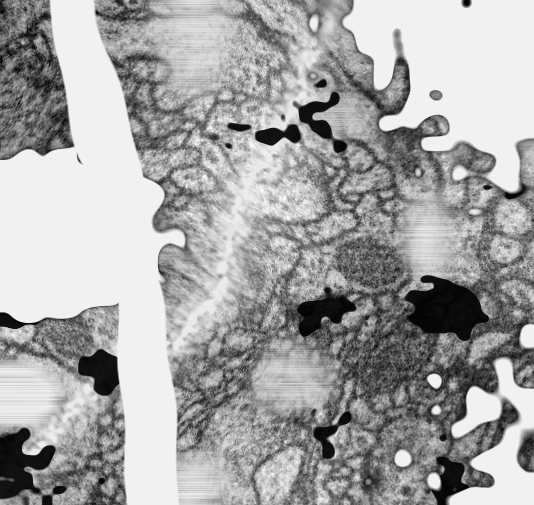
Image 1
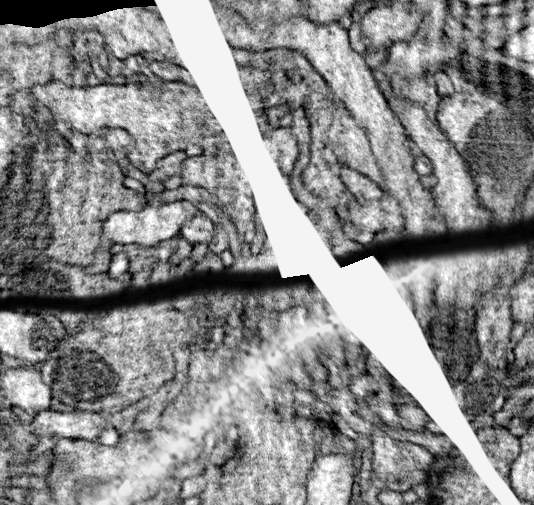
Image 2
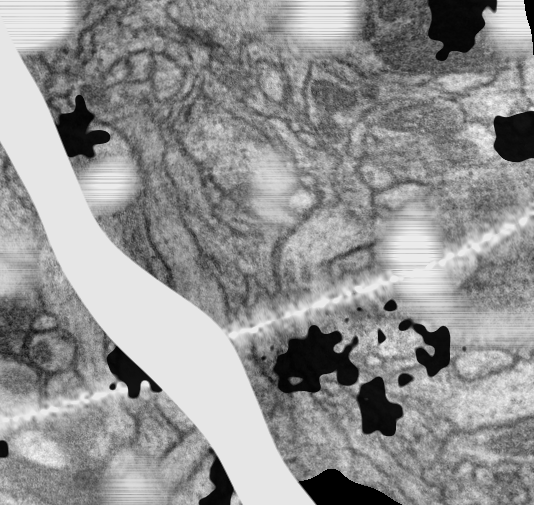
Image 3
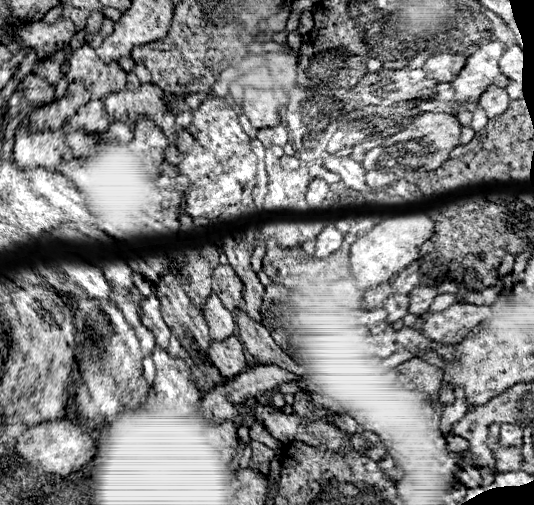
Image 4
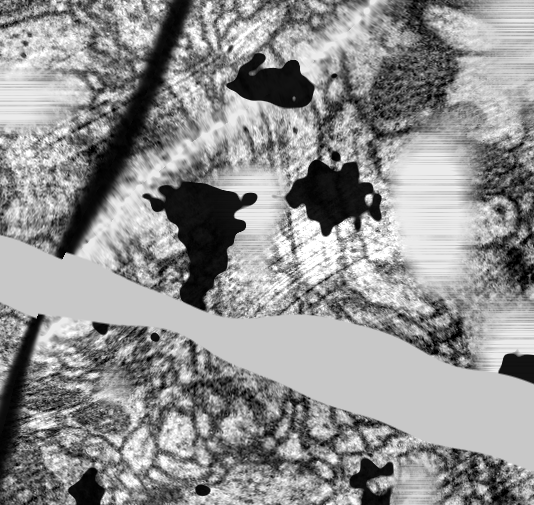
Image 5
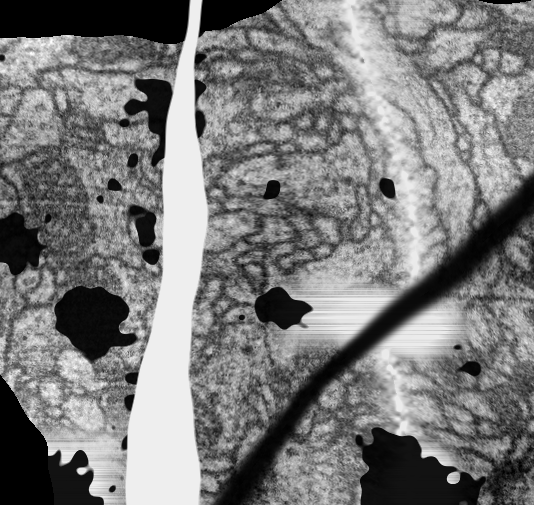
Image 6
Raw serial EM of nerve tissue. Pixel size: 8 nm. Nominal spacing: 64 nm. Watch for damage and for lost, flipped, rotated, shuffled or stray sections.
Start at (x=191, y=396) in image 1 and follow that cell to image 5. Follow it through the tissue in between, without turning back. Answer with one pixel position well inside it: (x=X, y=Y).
(x=93, y=447)

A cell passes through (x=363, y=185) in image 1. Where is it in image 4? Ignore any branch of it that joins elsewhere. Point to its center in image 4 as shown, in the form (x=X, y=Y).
(x=219, y=321)

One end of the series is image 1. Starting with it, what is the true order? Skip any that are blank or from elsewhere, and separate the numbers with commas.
1, 2, 6, 3, 5, 4

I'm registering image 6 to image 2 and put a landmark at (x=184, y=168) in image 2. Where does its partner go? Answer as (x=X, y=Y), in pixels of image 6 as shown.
(x=243, y=173)

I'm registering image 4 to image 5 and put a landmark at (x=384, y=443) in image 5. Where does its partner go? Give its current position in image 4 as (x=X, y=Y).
(x=76, y=109)

